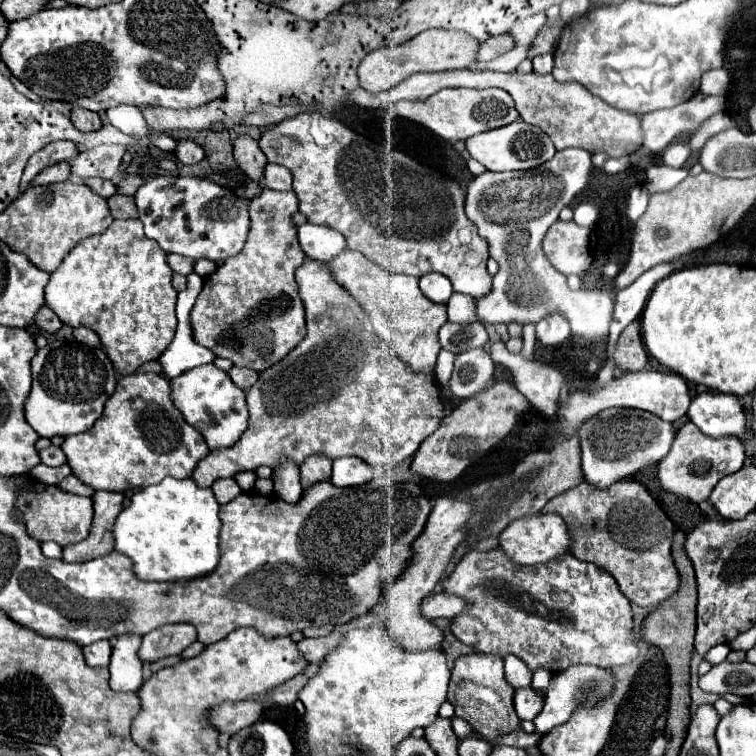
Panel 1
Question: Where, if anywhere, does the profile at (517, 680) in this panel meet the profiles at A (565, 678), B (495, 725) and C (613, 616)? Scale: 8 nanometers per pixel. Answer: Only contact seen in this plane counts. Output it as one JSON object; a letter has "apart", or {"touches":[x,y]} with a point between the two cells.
{"A":"apart","B":{"touches":[505,677]},"C":{"touches":[521,658]}}

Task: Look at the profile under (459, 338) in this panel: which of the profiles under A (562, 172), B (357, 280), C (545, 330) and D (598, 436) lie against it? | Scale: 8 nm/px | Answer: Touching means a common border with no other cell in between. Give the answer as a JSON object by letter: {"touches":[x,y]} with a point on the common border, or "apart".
{"A":{"touches":[482,322]},"B":{"touches":[438,336]},"C":"apart","D":"apart"}

